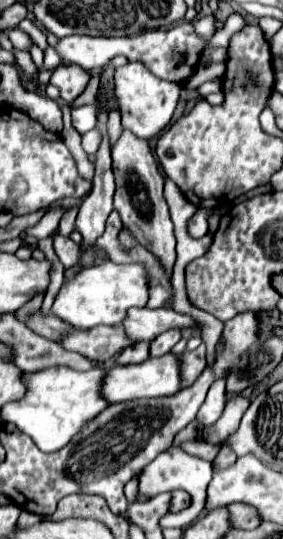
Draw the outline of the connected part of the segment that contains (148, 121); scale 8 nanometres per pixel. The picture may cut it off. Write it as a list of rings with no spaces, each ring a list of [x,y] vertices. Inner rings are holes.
[[[129,61],[123,67],[117,67],[113,75],[113,85],[115,85],[117,109],[121,113],[121,125],[123,129],[135,133],[139,139],[155,137],[171,121],[181,85],[167,83],[151,75],[151,71],[147,71],[147,67],[143,67],[143,63],[137,61]]]

